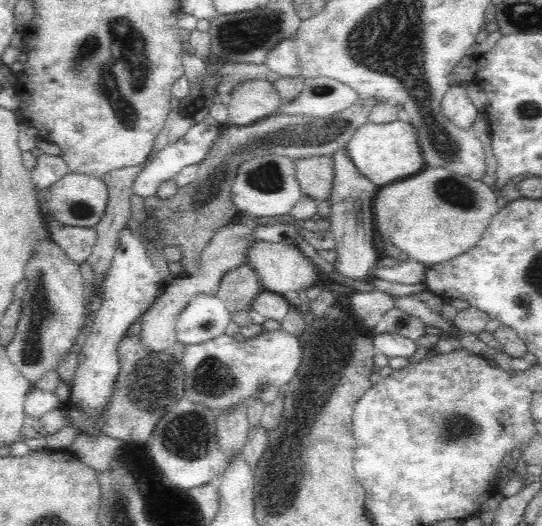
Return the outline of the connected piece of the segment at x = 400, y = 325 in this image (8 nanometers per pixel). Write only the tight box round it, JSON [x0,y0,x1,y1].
[373,308,425,341]

